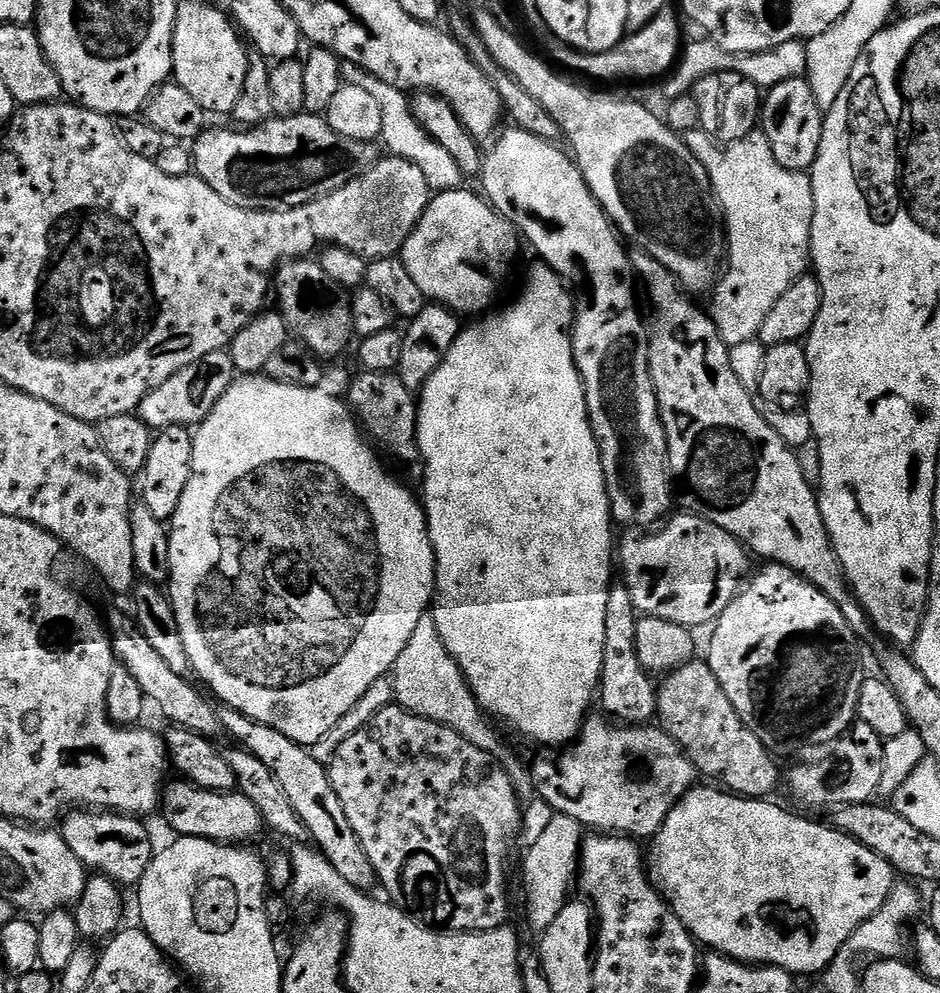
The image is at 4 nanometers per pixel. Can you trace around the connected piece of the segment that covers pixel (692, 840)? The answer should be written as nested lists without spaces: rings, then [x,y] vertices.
[[[694,786],[677,802],[674,810],[670,810],[666,822],[662,822],[655,836],[651,837],[652,849],[647,849],[646,852],[646,871],[655,884],[656,891],[667,900],[672,913],[680,919],[682,926],[686,926],[692,939],[703,947],[705,944],[713,953],[729,956],[732,960],[739,960],[741,964],[781,968],[782,971],[793,973],[797,977],[812,976],[815,972],[816,975],[823,973],[824,969],[830,966],[830,962],[834,962],[837,954],[846,947],[854,930],[858,930],[862,922],[866,922],[871,916],[878,914],[878,910],[882,910],[882,906],[888,901],[888,895],[898,883],[897,872],[892,869],[890,862],[886,862],[886,858],[878,858],[874,850],[866,850],[862,842],[854,842],[854,838],[842,834],[827,823],[815,824],[804,816],[795,816],[794,813],[771,804],[773,801],[768,798],[737,796],[716,786],[700,787]]]

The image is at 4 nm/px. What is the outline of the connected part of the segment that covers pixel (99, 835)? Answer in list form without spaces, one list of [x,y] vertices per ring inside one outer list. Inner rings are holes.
[[[73,810],[63,817],[58,831],[85,869],[109,876],[121,886],[139,885],[153,858],[145,821],[127,814],[107,810]]]

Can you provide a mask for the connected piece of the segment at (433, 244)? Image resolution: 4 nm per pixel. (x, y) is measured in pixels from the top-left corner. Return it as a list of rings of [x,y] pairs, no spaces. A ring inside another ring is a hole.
[[[459,187],[452,192],[437,192],[433,195],[422,218],[416,223],[416,229],[410,238],[406,238],[402,259],[406,270],[410,270],[414,282],[418,282],[422,294],[429,301],[442,304],[467,318],[476,315],[479,317],[493,307],[491,304],[499,298],[508,280],[508,267],[515,262],[520,244],[522,248],[522,240],[515,223],[501,216],[483,195],[475,196],[472,192],[464,191],[463,187]]]

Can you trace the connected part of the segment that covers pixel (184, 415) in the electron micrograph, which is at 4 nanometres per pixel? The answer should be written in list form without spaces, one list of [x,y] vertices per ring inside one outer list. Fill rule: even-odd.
[[[231,351],[206,354],[206,358],[178,370],[178,374],[166,378],[162,386],[152,390],[140,403],[138,414],[142,422],[146,422],[146,426],[153,430],[191,429],[201,424],[210,414],[210,410],[218,406],[218,402],[230,390],[232,381],[237,379],[237,376]]]

